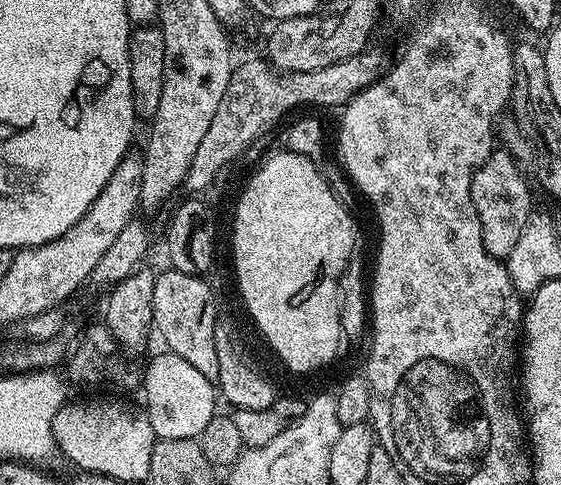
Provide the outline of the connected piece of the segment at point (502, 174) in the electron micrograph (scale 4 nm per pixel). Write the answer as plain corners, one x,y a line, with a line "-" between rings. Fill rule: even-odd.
502,149
492,151
489,158
474,171
471,175
471,196
473,209
477,209
477,217
481,221
485,249
494,259
506,260
507,255
513,253
533,214
531,187
509,152

